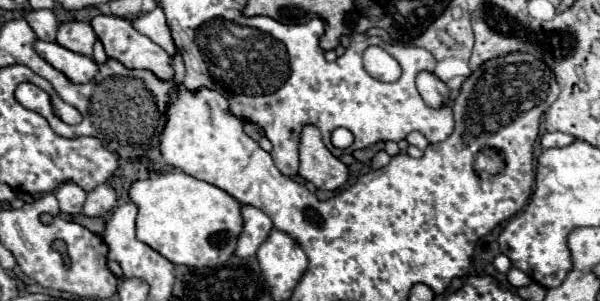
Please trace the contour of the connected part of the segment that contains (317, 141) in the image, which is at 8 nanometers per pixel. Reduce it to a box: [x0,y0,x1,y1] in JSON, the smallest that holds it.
[300,126,348,190]

